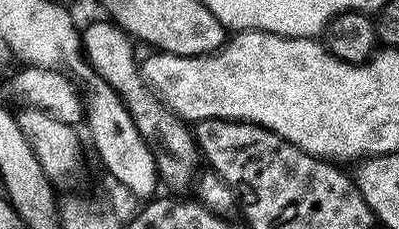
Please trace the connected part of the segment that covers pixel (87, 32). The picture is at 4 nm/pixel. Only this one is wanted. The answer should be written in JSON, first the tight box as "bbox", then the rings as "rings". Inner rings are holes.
{"bbox":[81,19,200,194],"rings":[[[108,19],[94,21],[81,32],[81,46],[85,57],[95,67],[97,73],[109,86],[120,95],[121,101],[128,108],[136,130],[145,141],[153,142],[154,135],[160,135],[158,143],[162,150],[157,150],[156,168],[157,178],[161,184],[166,183],[169,192],[183,194],[187,186],[193,184],[200,164],[200,152],[196,147],[195,136],[191,129],[153,92],[144,78],[143,70],[136,59],[135,42],[115,22]]]}

